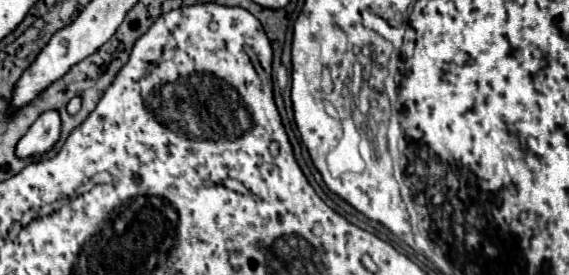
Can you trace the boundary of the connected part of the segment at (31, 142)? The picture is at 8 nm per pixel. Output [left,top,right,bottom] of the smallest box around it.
[16,110,60,158]

